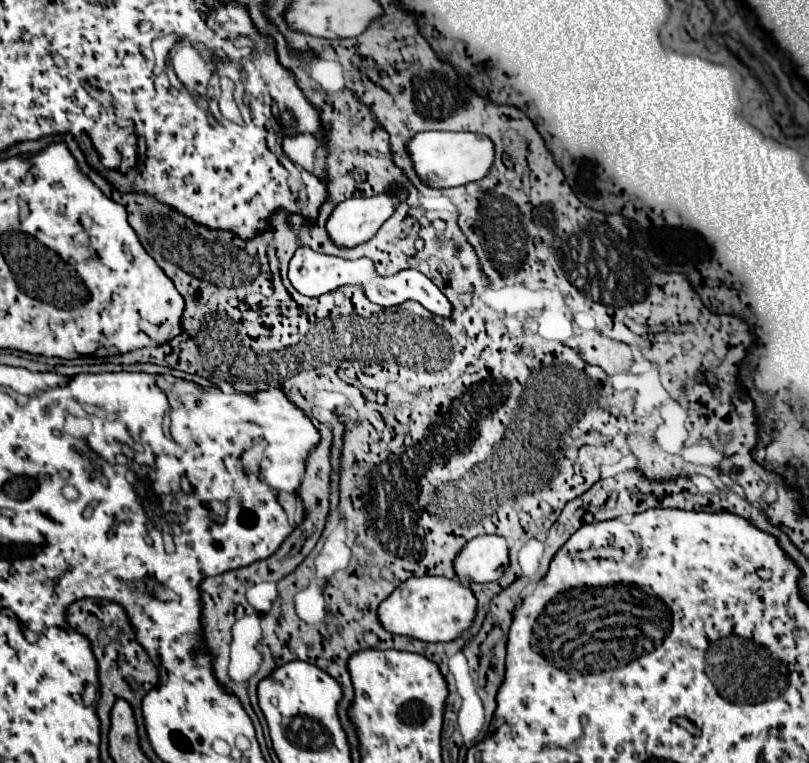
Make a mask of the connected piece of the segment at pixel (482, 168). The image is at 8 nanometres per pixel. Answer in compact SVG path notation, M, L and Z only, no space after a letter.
M420 132L408 142L414 168L420 178L434 188L462 186L482 180L494 166L494 142L474 132Z

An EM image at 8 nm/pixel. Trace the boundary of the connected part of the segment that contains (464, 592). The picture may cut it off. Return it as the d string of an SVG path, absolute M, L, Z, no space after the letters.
M422 576L422 578L408 578L402 582L378 608L378 618L382 626L392 634L410 636L422 642L452 642L470 624L474 624L478 600L470 586L444 576Z

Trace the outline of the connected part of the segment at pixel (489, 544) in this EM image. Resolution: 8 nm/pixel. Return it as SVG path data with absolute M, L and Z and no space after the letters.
M476 536L458 554L454 568L464 582L494 582L510 564L510 548L502 536Z

